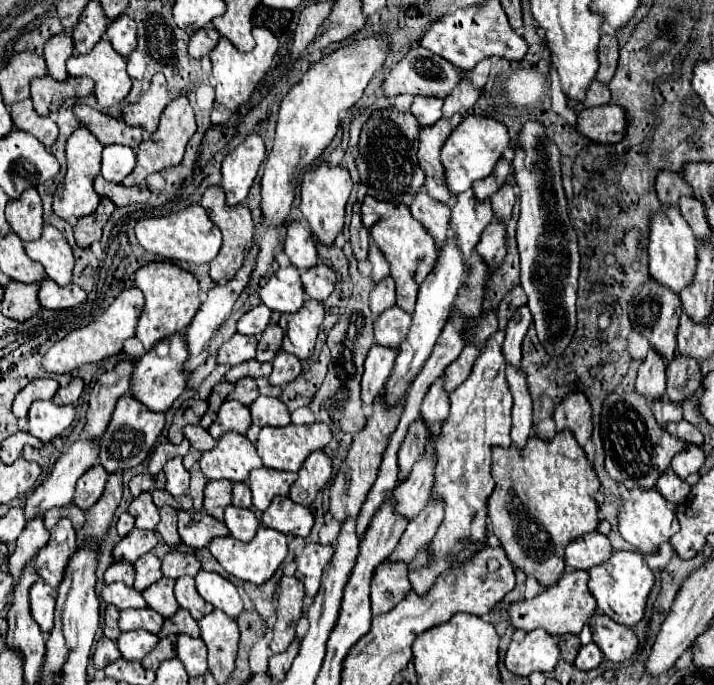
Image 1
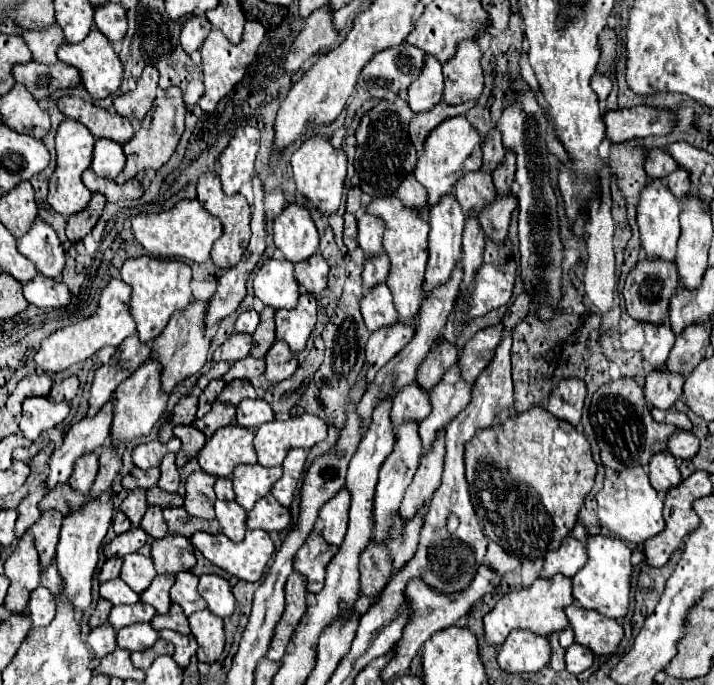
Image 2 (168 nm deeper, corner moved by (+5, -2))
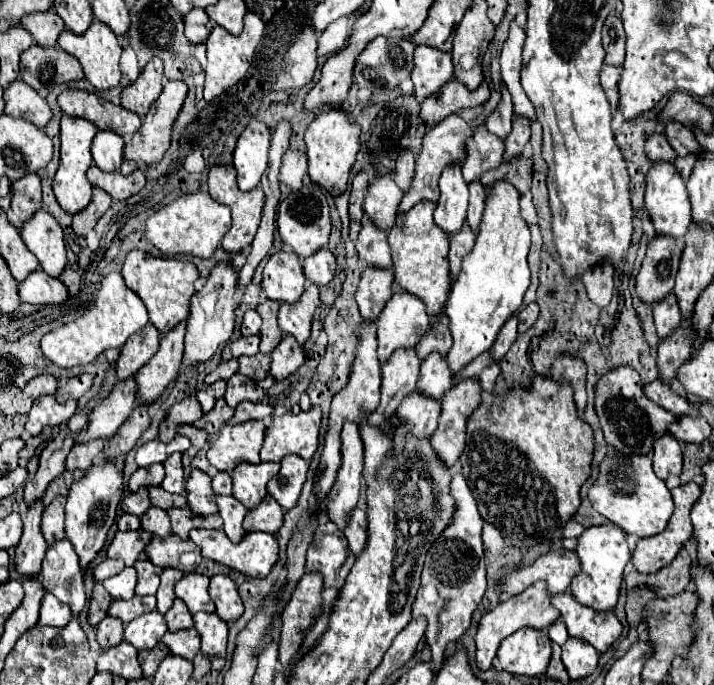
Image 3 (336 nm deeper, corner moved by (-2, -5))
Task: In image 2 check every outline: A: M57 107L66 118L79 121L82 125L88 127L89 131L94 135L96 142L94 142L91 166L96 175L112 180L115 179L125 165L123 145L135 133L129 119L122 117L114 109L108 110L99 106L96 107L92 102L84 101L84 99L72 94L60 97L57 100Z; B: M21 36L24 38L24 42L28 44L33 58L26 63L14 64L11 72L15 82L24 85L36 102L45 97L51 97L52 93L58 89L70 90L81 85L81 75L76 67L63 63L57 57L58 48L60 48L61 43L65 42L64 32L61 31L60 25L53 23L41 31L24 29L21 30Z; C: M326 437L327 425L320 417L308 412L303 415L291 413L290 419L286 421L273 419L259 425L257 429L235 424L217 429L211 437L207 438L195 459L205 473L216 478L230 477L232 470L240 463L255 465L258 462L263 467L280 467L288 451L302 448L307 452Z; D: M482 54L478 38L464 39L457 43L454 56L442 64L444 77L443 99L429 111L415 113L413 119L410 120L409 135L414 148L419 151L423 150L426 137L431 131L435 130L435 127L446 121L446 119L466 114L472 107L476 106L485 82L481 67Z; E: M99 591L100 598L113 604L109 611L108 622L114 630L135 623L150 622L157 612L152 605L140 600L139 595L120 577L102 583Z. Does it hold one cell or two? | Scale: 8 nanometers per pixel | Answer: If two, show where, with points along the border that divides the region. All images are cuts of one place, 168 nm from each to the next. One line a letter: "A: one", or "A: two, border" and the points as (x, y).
A: two, border (96, 139), (104, 136), (122, 145)
B: two, border (32, 58), (47, 63), (59, 60)
C: two, border (255, 429), (252, 443), (257, 461)
D: two, border (443, 99), (452, 104), (471, 99), (476, 100)
E: two, border (140, 600), (133, 603), (115, 604), (113, 606)

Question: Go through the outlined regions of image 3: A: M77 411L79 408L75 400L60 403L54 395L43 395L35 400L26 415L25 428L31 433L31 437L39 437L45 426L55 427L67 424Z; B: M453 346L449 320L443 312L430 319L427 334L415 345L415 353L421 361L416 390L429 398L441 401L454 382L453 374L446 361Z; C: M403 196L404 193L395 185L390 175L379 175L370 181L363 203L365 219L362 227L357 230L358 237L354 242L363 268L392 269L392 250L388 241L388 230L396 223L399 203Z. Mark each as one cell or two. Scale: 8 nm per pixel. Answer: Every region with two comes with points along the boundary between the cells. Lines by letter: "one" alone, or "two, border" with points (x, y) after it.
A: one
B: two, border (445, 359), (435, 351), (429, 353), (421, 361)
C: two, border (365, 218), (376, 227), (387, 232)

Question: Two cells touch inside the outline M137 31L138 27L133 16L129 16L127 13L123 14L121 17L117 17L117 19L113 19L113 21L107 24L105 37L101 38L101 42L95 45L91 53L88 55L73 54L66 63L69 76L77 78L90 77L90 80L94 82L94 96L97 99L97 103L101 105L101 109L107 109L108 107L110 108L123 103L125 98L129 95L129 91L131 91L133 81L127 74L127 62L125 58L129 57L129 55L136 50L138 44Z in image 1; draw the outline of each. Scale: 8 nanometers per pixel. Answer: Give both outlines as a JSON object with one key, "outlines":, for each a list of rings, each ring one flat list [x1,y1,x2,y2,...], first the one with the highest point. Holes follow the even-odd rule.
{"outlines":[[[123,14,107,24,105,38,113,49,124,58,129,57,136,50,138,27,136,20,129,14]],[[101,38,101,42,88,55,73,54,66,63,67,72,71,77,90,77,94,82,94,96,101,109,107,109,123,103,131,91,132,80,126,71,125,58,113,49,109,40]]]}

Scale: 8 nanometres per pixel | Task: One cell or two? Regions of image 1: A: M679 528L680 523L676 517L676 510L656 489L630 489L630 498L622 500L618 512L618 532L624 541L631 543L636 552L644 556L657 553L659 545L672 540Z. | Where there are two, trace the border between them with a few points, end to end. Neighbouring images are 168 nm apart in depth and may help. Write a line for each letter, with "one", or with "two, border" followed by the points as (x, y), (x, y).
A: one

